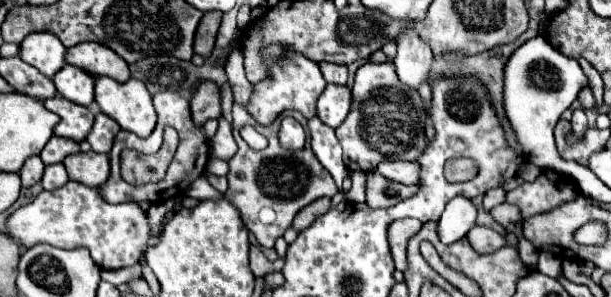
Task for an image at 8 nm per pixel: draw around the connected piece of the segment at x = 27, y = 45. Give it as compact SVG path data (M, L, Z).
M32 32L20 42L20 58L52 78L64 66L64 44L46 32Z

